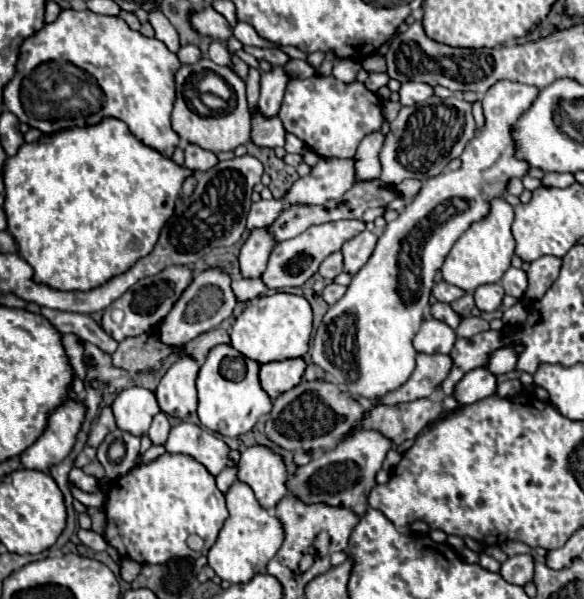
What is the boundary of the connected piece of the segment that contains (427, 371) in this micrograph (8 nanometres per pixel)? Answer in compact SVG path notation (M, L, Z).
M418 353L416 369L408 377L408 381L398 389L388 391L384 397L370 401L370 407L366 409L366 413L376 405L398 405L398 403L410 403L416 399L430 397L434 389L446 379L450 367L452 367L452 359L448 355Z

